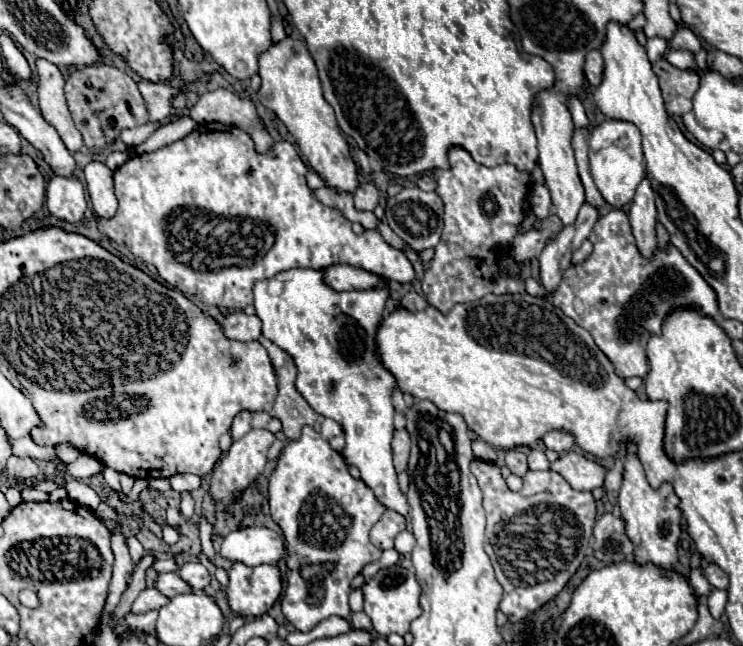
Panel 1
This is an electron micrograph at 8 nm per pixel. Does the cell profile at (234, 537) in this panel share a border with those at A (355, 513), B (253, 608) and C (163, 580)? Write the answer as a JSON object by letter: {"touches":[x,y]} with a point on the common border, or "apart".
{"A":{"touches":[284,546]},"B":{"touches":[254,566]},"C":"apart"}

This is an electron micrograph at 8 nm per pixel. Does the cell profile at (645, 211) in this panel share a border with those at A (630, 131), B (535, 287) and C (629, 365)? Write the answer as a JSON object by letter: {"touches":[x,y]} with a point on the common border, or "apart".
{"A":{"touches":[635,191]},"B":"apart","C":{"touches":[635,238]}}

